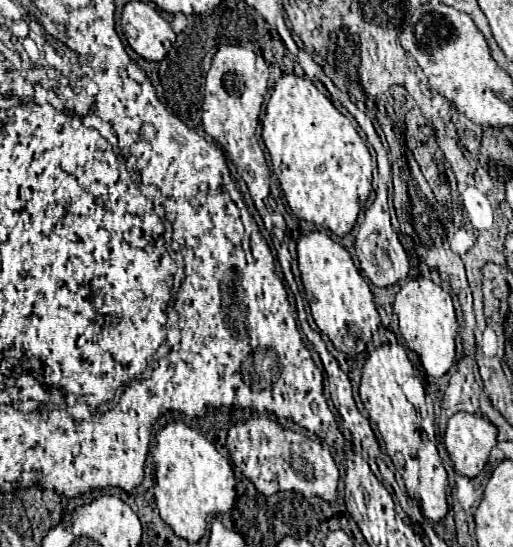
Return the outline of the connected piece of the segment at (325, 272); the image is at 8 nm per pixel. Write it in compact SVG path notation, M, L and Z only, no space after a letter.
M312 231L298 241L298 263L312 317L320 333L328 335L336 351L360 355L380 327L380 315L374 305L374 295L362 273L354 267L350 253L332 241L326 233Z

